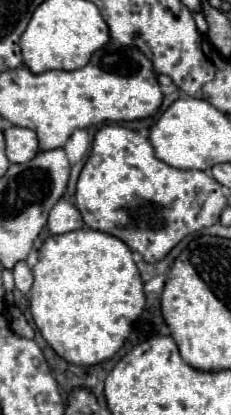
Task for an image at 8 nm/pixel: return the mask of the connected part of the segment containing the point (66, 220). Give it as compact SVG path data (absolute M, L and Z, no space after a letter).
M58 201L52 211L48 213L48 229L52 235L62 235L62 233L70 233L76 229L82 229L84 221L80 211L66 203L66 201Z

